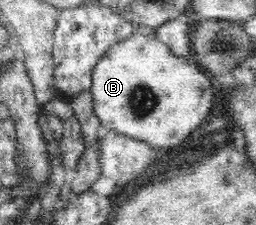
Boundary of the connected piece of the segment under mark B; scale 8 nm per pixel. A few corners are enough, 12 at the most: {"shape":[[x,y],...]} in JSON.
{"shape":[[134,33],[92,70],[103,130],[167,150],[205,122],[210,74]]}

